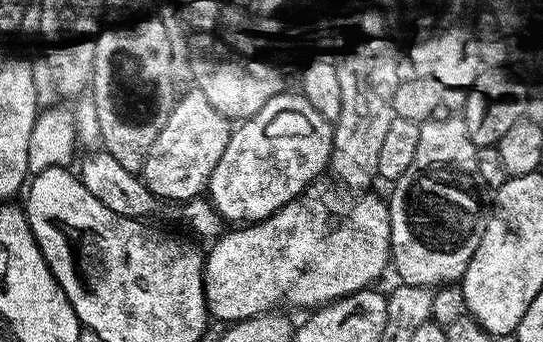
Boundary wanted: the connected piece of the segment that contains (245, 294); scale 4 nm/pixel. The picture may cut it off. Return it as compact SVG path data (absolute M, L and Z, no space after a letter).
M313 183L265 221L233 228L236 229L233 233L221 232L211 242L212 250L207 250L204 258L204 294L209 314L223 323L235 323L259 313L273 312L283 301L315 311L321 305L331 305L346 295L375 286L376 280L390 269L392 228L387 200L374 194L372 191L361 192L357 201L336 213L320 183Z

